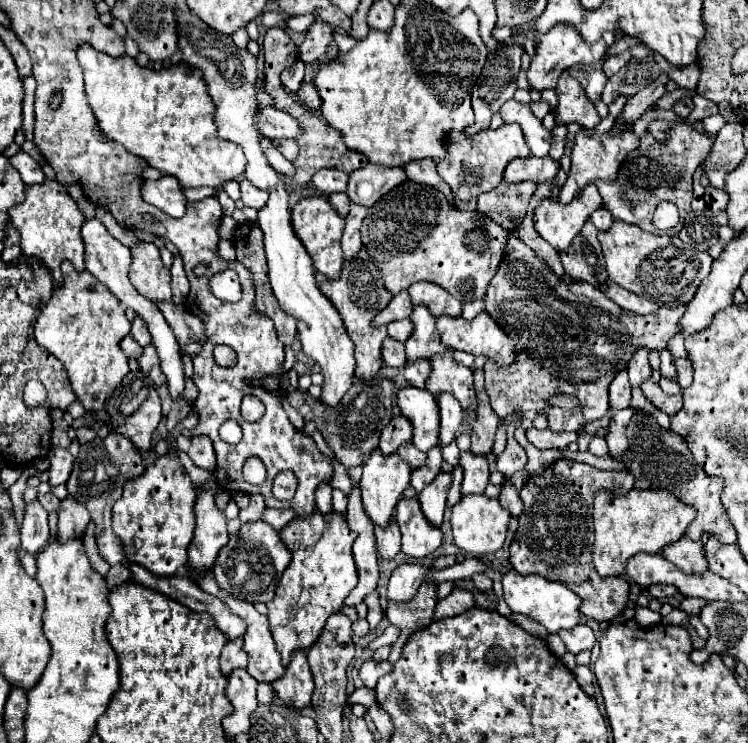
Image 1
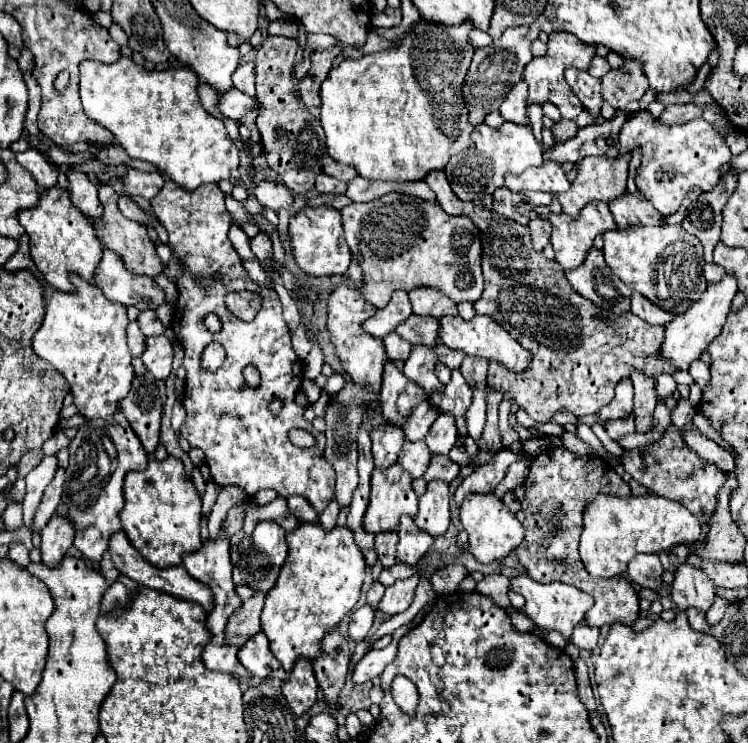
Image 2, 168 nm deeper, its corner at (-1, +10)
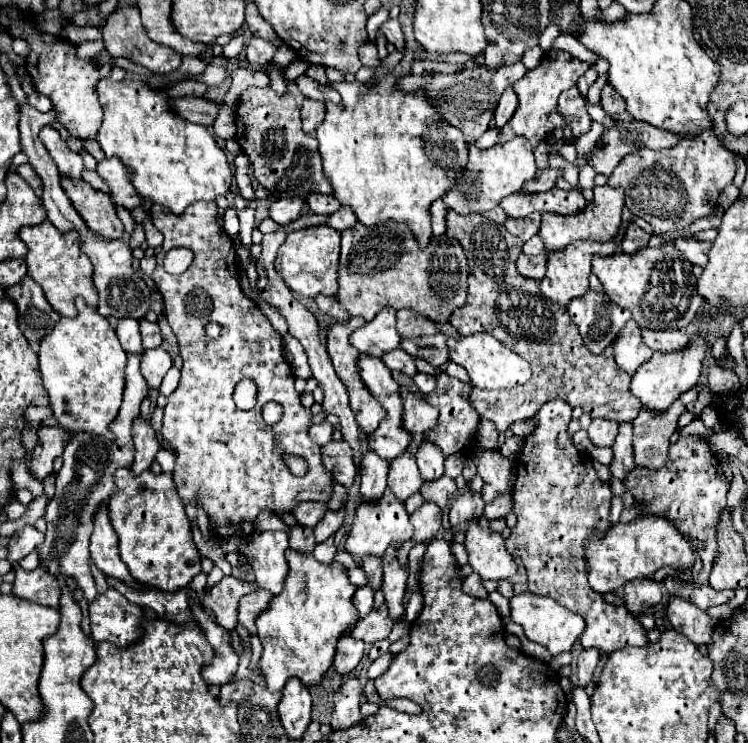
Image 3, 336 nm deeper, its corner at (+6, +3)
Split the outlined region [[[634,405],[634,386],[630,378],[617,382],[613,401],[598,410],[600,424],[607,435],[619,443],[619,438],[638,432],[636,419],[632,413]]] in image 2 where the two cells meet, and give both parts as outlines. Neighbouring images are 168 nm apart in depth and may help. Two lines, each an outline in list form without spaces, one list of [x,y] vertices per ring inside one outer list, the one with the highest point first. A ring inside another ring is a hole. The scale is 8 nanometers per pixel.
[[[623,378],[617,382],[613,401],[598,410],[600,424],[606,421],[623,418],[632,413],[634,405],[634,386],[630,378]]]
[[[629,413],[623,418],[618,418],[612,421],[606,421],[604,425],[607,435],[609,435],[612,440],[619,443],[619,438],[627,436],[628,434],[635,434],[638,432],[636,427],[636,419],[633,413]]]

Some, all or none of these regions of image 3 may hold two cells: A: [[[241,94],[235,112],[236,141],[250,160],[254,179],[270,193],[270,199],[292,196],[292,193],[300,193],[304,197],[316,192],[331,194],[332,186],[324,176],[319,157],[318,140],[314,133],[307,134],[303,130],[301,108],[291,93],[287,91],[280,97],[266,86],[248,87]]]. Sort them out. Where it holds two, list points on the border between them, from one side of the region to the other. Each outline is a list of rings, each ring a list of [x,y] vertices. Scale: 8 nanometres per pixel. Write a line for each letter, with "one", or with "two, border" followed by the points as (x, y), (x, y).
A: one

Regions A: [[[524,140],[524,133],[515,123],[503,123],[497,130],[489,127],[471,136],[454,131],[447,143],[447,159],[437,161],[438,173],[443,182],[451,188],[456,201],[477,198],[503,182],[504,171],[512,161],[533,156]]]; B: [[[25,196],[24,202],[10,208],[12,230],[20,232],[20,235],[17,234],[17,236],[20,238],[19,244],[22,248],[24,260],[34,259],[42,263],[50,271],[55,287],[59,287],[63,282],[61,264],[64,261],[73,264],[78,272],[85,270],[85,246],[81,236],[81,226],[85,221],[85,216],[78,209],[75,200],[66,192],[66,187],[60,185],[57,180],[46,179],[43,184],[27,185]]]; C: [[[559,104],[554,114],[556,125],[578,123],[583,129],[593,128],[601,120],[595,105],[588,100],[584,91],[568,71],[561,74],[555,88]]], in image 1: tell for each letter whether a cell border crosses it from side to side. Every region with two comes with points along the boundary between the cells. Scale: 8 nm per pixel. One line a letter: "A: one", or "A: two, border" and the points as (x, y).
A: one
B: one
C: one

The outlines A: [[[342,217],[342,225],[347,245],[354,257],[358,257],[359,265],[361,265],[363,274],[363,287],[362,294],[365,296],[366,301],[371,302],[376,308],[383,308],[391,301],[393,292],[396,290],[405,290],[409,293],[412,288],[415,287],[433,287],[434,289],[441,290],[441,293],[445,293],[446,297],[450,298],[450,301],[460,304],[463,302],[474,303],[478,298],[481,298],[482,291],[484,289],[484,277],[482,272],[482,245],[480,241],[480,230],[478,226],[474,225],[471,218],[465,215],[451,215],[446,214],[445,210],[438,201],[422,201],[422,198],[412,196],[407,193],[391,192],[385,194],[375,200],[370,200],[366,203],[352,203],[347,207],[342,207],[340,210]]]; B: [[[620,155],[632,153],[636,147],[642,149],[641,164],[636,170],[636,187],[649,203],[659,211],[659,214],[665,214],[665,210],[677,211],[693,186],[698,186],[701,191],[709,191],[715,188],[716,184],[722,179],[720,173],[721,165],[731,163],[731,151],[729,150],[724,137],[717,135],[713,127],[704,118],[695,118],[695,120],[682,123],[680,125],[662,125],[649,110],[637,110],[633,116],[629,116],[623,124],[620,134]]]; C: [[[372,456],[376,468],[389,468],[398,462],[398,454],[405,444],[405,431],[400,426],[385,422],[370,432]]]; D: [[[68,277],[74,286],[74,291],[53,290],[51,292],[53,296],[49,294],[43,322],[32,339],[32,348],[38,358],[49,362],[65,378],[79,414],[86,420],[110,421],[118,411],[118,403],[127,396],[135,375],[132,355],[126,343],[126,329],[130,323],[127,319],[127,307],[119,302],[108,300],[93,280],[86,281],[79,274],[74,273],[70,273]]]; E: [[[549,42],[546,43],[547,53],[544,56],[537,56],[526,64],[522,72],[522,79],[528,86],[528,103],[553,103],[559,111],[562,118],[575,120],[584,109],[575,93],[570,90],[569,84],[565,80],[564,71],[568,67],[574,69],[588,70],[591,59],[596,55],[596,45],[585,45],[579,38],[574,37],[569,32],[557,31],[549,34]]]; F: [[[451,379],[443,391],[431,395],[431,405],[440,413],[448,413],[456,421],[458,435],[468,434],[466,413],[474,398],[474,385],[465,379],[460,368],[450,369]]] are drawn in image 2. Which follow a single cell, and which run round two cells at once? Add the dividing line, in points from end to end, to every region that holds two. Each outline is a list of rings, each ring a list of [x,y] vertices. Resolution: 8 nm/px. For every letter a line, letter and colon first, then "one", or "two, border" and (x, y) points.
A: one
B: one
C: one
D: one
E: one
F: one

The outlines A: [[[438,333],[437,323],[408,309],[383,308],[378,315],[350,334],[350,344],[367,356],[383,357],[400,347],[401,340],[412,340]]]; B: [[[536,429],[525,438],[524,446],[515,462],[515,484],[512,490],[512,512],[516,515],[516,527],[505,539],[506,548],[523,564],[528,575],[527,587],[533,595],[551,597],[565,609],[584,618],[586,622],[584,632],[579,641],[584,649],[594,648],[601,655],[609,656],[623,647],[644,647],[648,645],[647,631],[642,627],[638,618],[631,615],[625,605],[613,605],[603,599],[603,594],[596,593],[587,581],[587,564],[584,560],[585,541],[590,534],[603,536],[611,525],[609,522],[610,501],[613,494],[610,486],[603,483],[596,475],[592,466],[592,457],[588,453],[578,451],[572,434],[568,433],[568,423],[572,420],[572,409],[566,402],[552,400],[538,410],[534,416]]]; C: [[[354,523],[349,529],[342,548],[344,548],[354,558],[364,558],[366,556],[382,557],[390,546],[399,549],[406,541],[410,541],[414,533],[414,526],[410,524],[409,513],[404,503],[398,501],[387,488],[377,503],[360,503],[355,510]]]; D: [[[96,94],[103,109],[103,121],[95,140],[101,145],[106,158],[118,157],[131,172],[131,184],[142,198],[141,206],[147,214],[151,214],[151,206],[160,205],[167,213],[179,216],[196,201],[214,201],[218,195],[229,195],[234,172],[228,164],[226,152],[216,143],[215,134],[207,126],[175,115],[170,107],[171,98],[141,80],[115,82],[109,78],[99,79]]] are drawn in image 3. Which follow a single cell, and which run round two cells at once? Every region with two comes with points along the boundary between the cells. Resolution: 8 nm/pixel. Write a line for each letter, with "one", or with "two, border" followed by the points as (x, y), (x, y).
A: two, border (396, 312), (394, 327), (401, 339)
B: one
C: one
D: one

